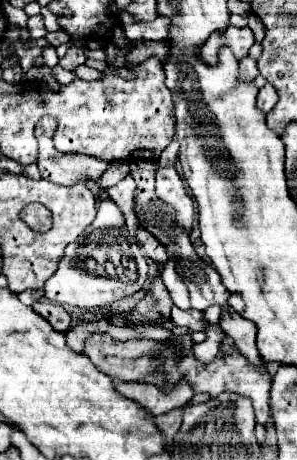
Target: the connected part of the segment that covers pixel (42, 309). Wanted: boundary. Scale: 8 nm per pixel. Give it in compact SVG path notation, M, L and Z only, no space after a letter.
M36 301L36 303L32 303L32 309L38 315L42 315L56 331L68 331L70 315L64 311L64 307L48 303L48 301Z

